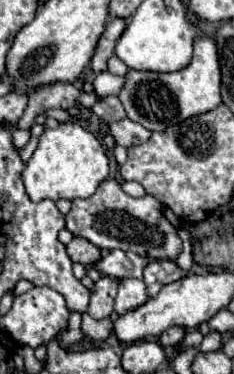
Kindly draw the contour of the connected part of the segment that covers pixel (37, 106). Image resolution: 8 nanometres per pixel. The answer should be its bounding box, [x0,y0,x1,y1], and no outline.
[16,83,80,129]

